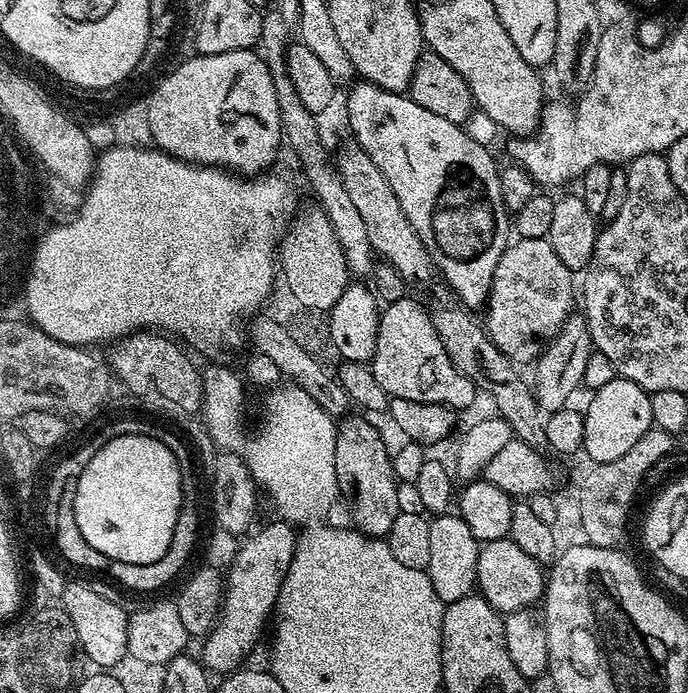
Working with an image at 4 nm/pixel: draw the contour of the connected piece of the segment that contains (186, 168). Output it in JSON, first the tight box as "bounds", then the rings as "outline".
{"bounds":[32,146,298,356],"outline":[[[115,146],[101,151],[94,164],[92,179],[86,185],[84,197],[88,204],[84,204],[84,212],[80,212],[80,224],[72,224],[72,228],[60,228],[60,232],[52,232],[52,236],[48,236],[45,241],[46,246],[56,240],[66,244],[60,252],[56,272],[50,276],[50,280],[34,278],[32,296],[38,310],[38,319],[42,322],[42,331],[50,338],[69,346],[96,346],[92,344],[99,340],[119,341],[126,336],[128,329],[136,328],[136,324],[164,324],[164,328],[176,328],[176,332],[184,332],[184,336],[192,340],[192,350],[201,352],[204,356],[216,356],[219,352],[232,352],[235,348],[242,347],[244,332],[246,336],[246,322],[251,321],[263,309],[260,307],[267,302],[268,295],[272,292],[272,283],[275,280],[277,283],[280,242],[284,238],[286,226],[292,223],[292,217],[298,211],[296,196],[288,189],[287,178],[268,175],[272,174],[241,178],[222,168],[189,164],[155,146]]]}

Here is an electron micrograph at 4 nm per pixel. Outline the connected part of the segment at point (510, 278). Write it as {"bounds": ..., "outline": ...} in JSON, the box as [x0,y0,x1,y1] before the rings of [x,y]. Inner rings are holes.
{"bounds":[486,239,574,366],"outline":[[[513,239],[502,254],[502,258],[498,258],[498,266],[494,266],[494,278],[486,301],[486,309],[488,308],[486,331],[494,346],[520,366],[528,363],[531,365],[539,360],[540,353],[562,330],[569,316],[573,315],[572,276],[574,276],[573,269],[567,268],[562,258],[554,254],[554,246],[550,246],[548,239]]]}

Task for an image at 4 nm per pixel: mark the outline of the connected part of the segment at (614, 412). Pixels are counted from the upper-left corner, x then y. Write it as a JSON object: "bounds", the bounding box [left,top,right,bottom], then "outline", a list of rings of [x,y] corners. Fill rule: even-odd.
{"bounds":[582,378,654,465],"outline":[[[617,378],[606,382],[606,386],[595,389],[591,393],[592,401],[588,408],[583,409],[586,422],[586,438],[582,449],[583,455],[592,459],[593,465],[614,462],[614,458],[622,458],[642,434],[646,434],[654,427],[652,411],[650,410],[651,395],[634,382]]]}

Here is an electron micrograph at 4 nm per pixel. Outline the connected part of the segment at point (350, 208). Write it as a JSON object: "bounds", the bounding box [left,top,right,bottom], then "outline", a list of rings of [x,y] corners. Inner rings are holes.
{"bounds":[259,12,374,278],"outline":[[[280,12],[263,13],[264,29],[260,35],[259,53],[262,62],[272,75],[274,82],[274,94],[278,98],[278,110],[280,111],[280,131],[283,139],[296,151],[300,164],[304,167],[304,176],[312,183],[316,191],[319,207],[324,209],[334,226],[334,232],[338,234],[338,242],[342,245],[342,254],[346,254],[348,271],[353,277],[368,278],[372,275],[374,267],[374,253],[370,242],[366,238],[366,222],[362,222],[357,208],[353,205],[350,194],[346,194],[346,186],[342,186],[337,169],[334,167],[333,159],[326,149],[320,145],[320,128],[316,125],[317,113],[306,110],[302,106],[302,98],[298,98],[298,90],[294,90],[294,82],[290,80],[288,73],[288,49],[290,39],[288,32],[284,29],[284,16]]]}

